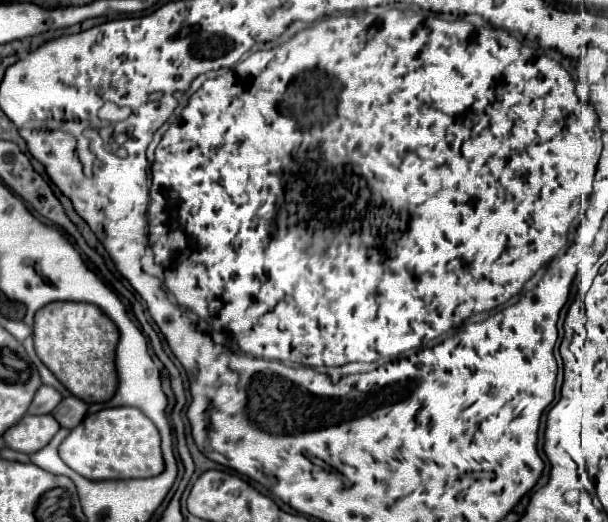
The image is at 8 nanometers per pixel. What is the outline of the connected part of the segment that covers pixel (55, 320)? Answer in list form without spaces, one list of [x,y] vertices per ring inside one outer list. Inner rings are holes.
[[[50,302],[34,314],[34,350],[46,368],[80,400],[106,402],[116,392],[114,350],[118,330],[94,304]]]

